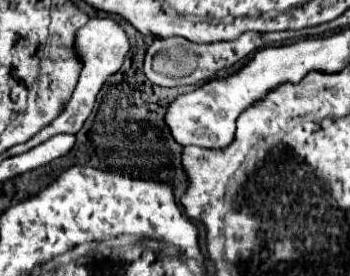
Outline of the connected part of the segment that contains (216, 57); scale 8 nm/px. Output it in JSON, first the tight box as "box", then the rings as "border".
{"box":[144,33,248,87],"border":[[[248,33],[240,35],[236,41],[220,41],[210,45],[196,45],[184,37],[156,39],[146,51],[144,59],[144,75],[150,83],[160,87],[178,87],[178,85],[194,85],[210,79],[216,71],[232,65],[248,55]]]}

